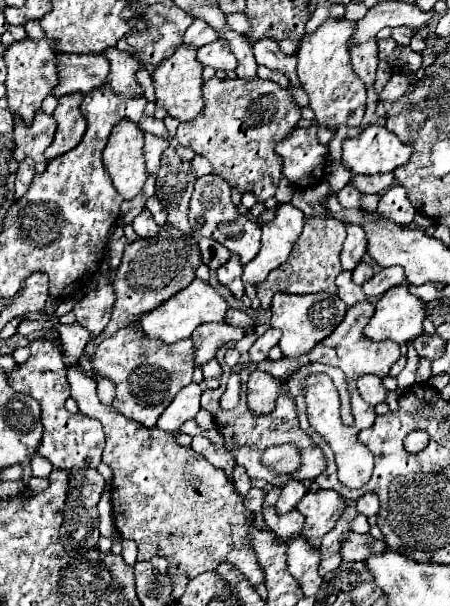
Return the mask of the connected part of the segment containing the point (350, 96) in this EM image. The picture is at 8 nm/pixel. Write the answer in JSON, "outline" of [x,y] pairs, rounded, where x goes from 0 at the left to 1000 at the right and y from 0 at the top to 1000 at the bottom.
{"outline":[[[724,33],[698,56],[684,56],[667,69],[662,83],[662,129],[667,145],[684,155],[689,182],[702,191],[702,205],[747,218],[756,208],[800,208],[813,178],[813,145],[804,132],[778,112],[778,86],[769,79],[773,63],[787,53],[778,33]]]}

